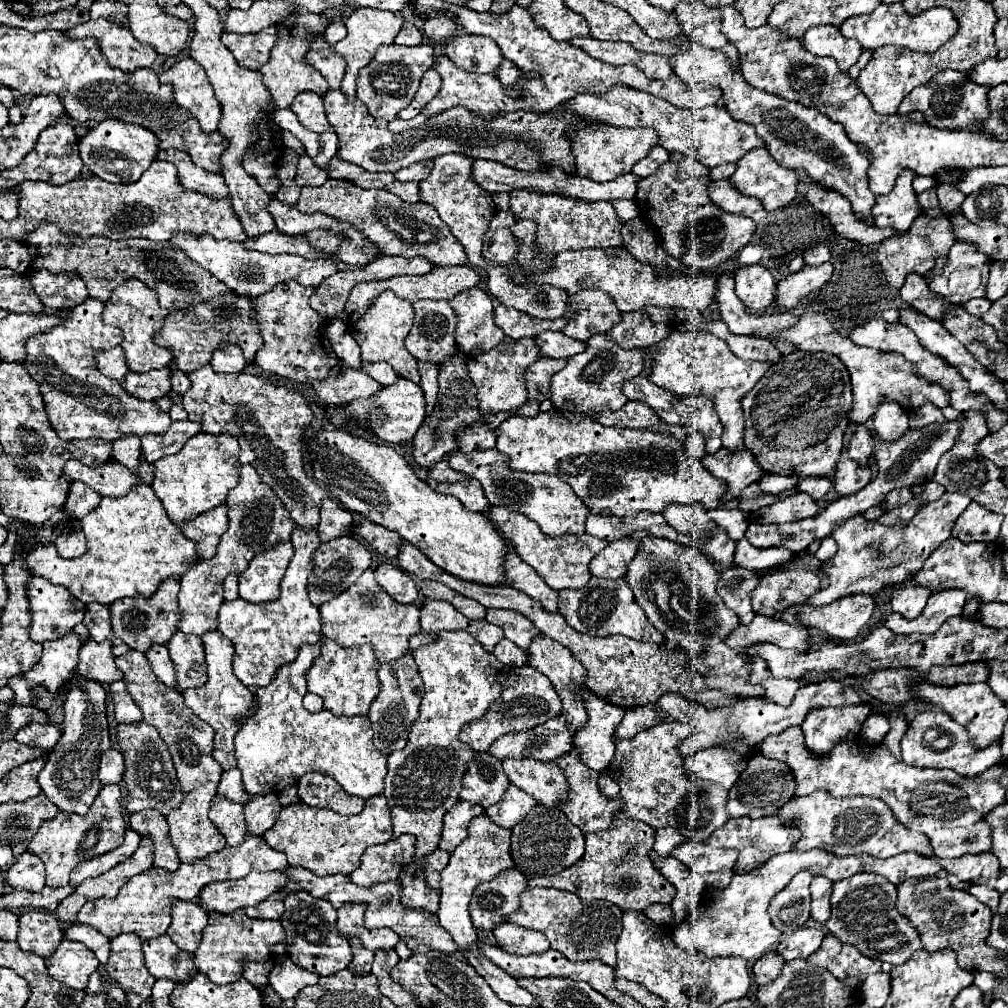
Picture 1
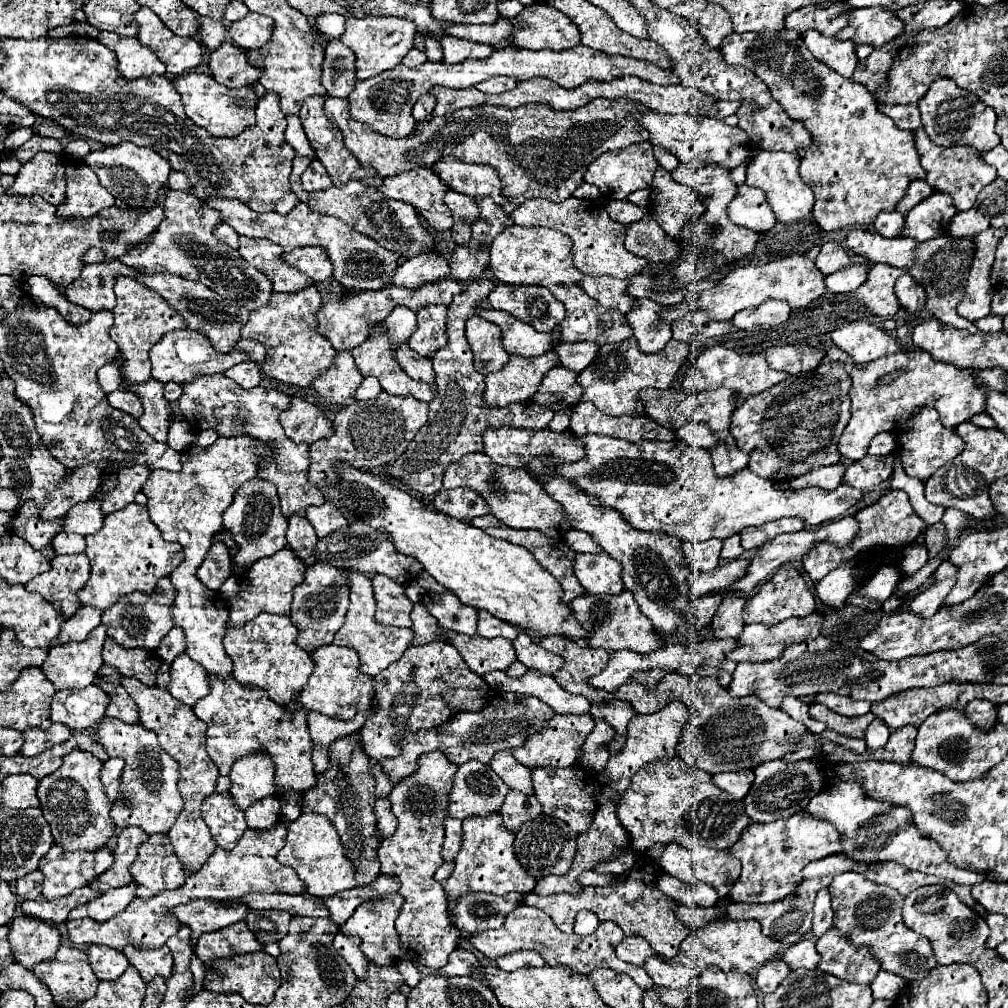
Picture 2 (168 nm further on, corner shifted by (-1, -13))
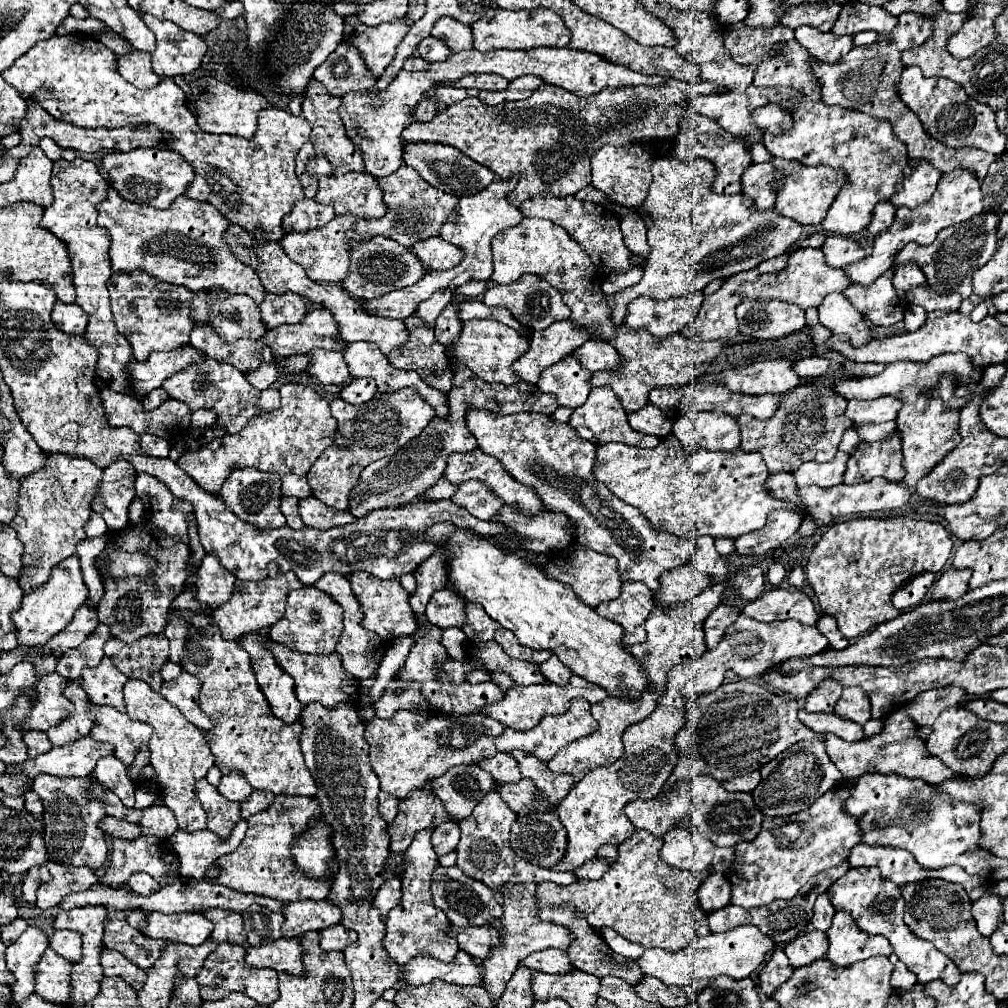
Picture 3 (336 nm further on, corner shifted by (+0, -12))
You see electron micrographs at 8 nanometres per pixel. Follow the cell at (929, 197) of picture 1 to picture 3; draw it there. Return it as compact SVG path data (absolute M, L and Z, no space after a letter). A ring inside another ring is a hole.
M954 169L952 173L942 175L936 193L930 197L930 201L926 201L926 205L918 205L918 209L900 207L896 211L896 217L894 217L894 223L890 225L890 229L884 229L882 233L876 235L872 255L862 259L860 263L848 265L846 273L854 283L870 285L884 271L892 269L894 253L898 253L898 249L902 249L906 243L916 241L918 245L930 245L944 227L950 227L950 225L962 223L966 219L972 219L974 215L980 215L982 211L984 211L984 207L982 207L980 181L974 179L974 173L970 173L968 169Z

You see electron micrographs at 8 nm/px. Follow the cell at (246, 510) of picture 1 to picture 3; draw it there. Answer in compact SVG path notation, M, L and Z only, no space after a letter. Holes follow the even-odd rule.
M234 469L230 477L224 481L220 489L222 501L242 519L250 521L260 529L278 529L286 525L286 517L280 511L280 483L282 477L278 473L262 473L256 469Z

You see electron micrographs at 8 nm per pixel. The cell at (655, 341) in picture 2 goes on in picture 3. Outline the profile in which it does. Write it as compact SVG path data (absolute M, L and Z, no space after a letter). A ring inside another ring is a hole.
M702 291L666 301L638 297L628 305L628 315L624 323L632 329L646 329L654 337L666 337L670 333L678 333L686 323L694 321L698 309L702 307L702 301Z

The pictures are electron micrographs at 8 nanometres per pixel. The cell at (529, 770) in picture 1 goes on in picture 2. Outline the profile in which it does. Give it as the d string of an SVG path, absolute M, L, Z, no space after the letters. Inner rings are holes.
M499 752L493 756L491 764L493 772L511 788L519 790L523 794L533 794L533 784L531 784L531 770L527 766L521 766L511 752Z

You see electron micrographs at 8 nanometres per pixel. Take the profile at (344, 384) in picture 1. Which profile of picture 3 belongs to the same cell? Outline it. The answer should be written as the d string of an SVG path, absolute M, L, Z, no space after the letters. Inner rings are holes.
M312 349L310 353L308 371L324 385L342 385L350 379L348 365L342 357L342 351L326 351L326 349Z

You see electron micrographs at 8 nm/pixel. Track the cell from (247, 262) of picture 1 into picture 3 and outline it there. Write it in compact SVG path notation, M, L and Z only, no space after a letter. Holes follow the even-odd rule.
M108 187L108 197L98 203L98 225L110 233L110 263L112 271L130 273L142 269L166 283L186 285L190 291L230 289L230 293L244 293L260 303L266 289L260 285L252 267L240 263L224 245L222 233L230 225L210 203L194 201L180 195L170 209L154 209L150 205L132 203Z

